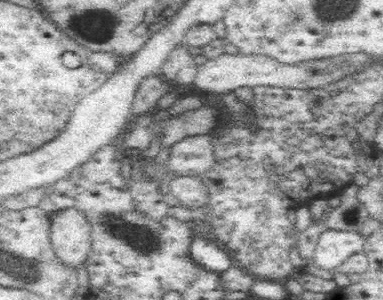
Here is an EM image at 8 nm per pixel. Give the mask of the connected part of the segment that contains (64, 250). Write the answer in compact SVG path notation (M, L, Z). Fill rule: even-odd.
M67 207L53 213L50 224L57 256L71 266L87 262L92 250L92 226L87 215L81 209Z

